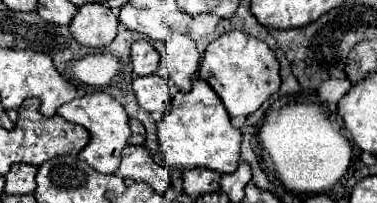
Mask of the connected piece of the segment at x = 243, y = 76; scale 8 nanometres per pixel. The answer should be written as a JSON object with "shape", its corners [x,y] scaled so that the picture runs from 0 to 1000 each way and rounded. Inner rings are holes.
{"shape":[[[631,148],[599,158],[552,217],[525,365],[573,443],[615,581],[663,571],[743,433],[743,315],[727,256],[695,197]]]}

